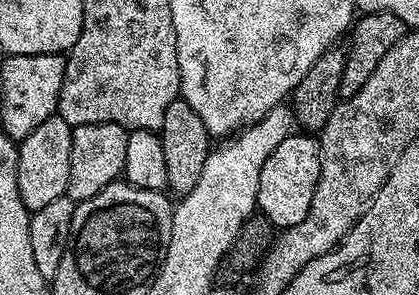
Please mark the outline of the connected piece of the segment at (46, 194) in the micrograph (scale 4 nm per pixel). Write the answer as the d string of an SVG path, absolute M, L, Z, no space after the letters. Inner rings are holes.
M60 115L43 119L35 131L20 138L17 150L17 178L19 195L29 210L47 207L47 203L66 196L65 188L71 167L71 135L73 126L66 123Z

